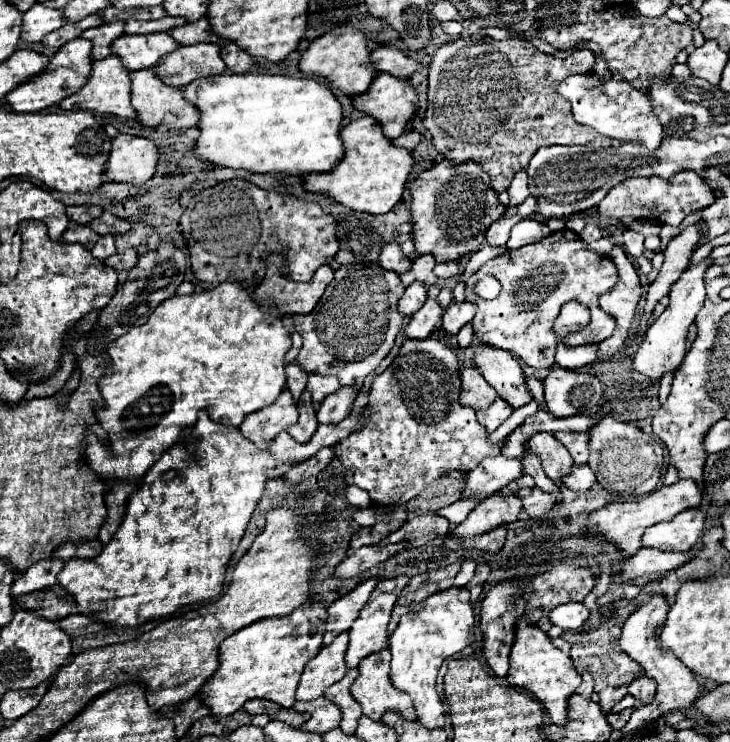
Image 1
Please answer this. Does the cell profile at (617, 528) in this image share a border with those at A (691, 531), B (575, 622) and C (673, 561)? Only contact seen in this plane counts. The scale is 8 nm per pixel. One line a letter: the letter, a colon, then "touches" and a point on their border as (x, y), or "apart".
A: touches (668, 520)
B: apart
C: touches (634, 553)

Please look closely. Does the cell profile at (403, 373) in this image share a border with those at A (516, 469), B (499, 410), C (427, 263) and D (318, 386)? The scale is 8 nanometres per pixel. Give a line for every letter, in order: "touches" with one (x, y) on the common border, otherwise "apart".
A: touches (481, 460)
B: touches (480, 423)
C: apart
D: apart

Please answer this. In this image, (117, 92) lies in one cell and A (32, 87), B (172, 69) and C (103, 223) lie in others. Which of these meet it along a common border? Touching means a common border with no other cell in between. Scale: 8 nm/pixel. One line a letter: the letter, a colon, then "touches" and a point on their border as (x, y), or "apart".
A: touches (82, 87)
B: apart
C: apart

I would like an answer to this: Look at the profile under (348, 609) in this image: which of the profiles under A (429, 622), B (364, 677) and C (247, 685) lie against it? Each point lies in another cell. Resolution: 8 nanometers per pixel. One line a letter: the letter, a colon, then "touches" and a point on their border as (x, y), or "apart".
A: apart
B: apart
C: touches (324, 624)

